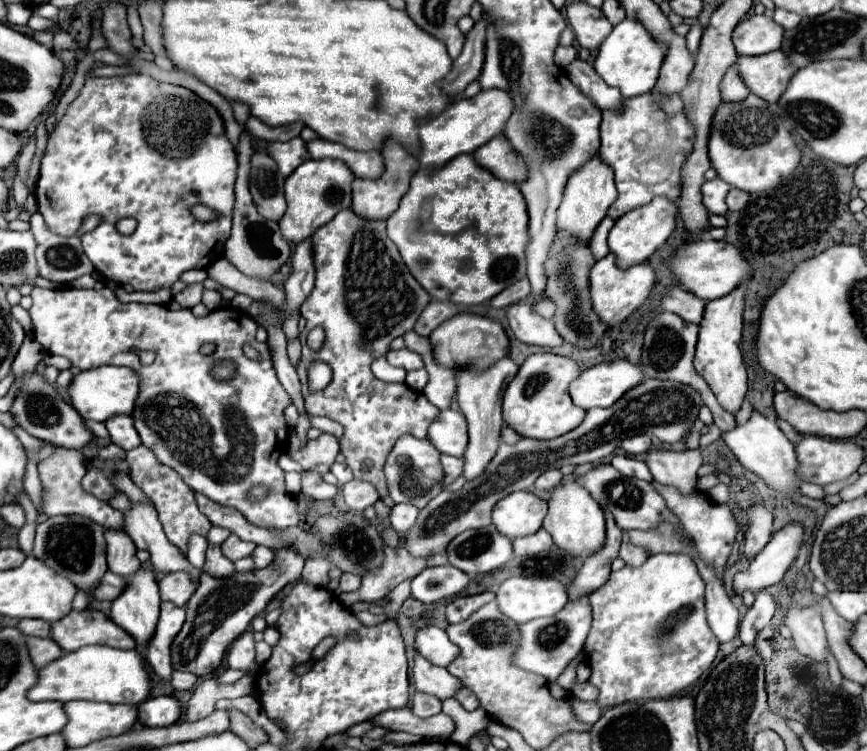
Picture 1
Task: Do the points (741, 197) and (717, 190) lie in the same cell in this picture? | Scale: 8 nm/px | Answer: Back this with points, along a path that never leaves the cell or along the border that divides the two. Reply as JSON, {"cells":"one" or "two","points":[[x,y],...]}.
{"cells":"two","points":[[728,211],[726,198],[728,192],[732,188]]}

